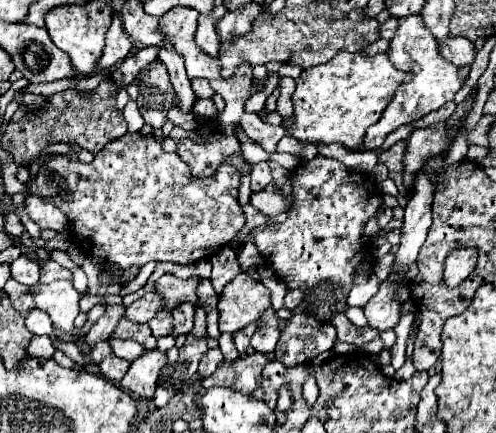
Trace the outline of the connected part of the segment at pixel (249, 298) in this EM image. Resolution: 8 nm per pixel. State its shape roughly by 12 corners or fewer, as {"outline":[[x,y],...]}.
{"outline":[[242,272],[218,298],[220,330],[238,332],[270,308],[268,288]]}

